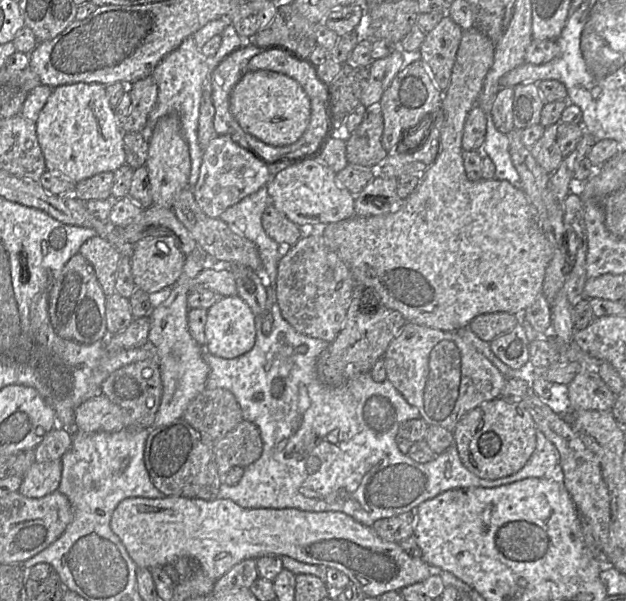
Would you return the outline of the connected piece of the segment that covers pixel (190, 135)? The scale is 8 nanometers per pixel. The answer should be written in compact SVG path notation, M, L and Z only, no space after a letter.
M187 37L180 46L166 55L157 65L152 77L158 86L158 97L154 109L150 113L144 129L141 131L146 142L149 142L158 120L168 114L176 114L180 119L182 134L189 146L191 171L189 186L193 188L199 178L203 150L198 142L198 121L201 96L206 83L210 82L213 71L212 62L197 48L194 37Z

